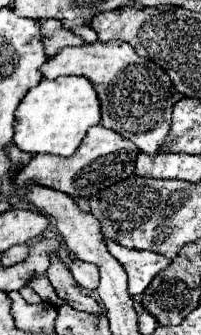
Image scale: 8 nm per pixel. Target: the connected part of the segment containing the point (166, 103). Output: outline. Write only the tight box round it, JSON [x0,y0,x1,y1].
[42,42,172,154]

